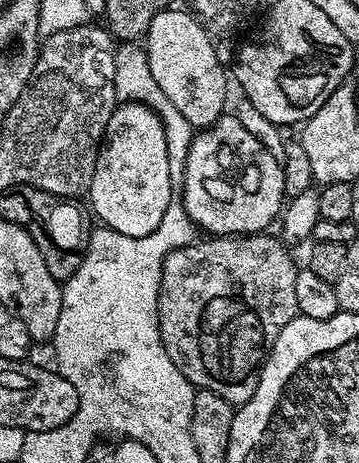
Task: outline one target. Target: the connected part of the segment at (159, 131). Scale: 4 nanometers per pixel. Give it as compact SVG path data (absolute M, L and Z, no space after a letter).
M138 103L116 104L107 124L103 144L99 146L99 158L93 171L93 183L87 188L86 196L91 197L91 209L100 217L106 228L130 237L144 237L161 223L165 211L173 204L171 197L173 182L169 175L169 147L165 147L165 127L157 114L148 105Z

